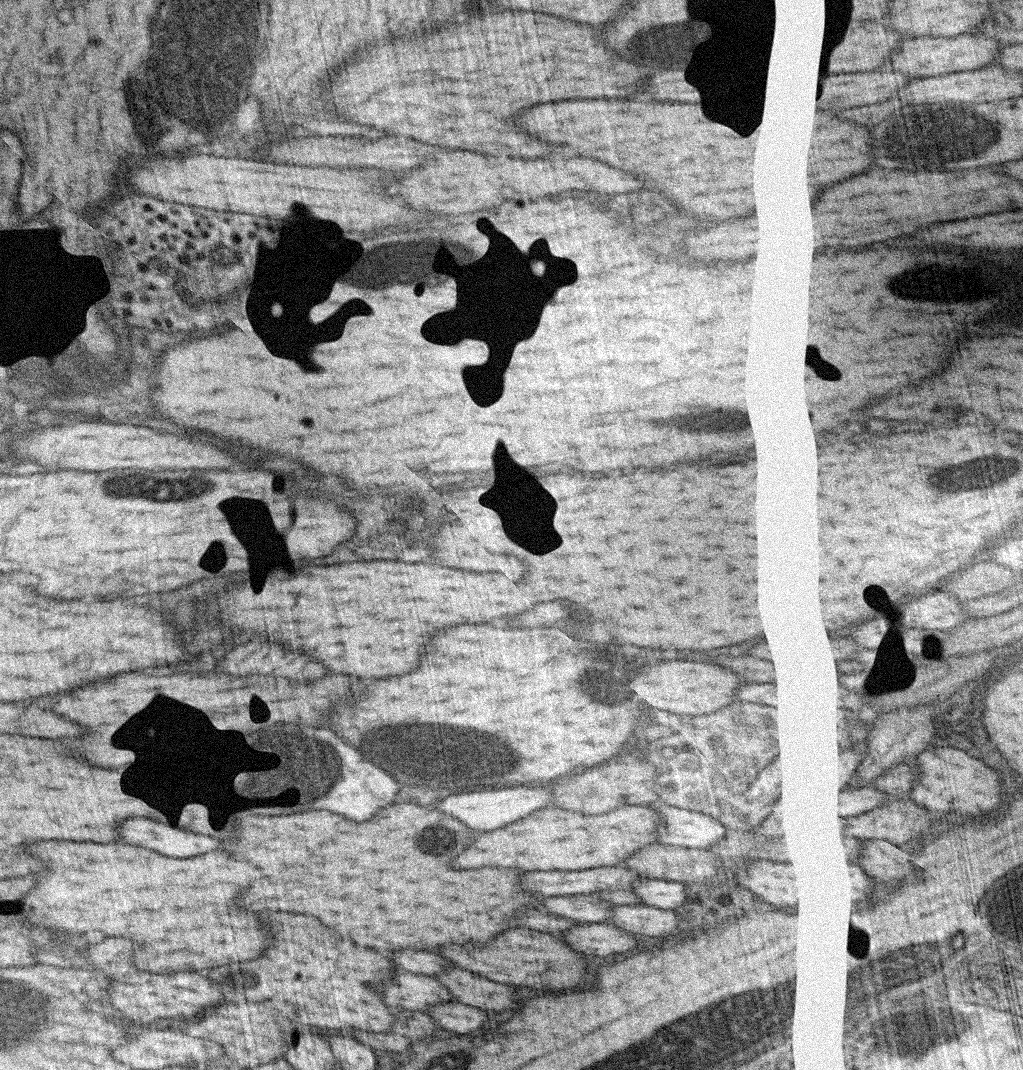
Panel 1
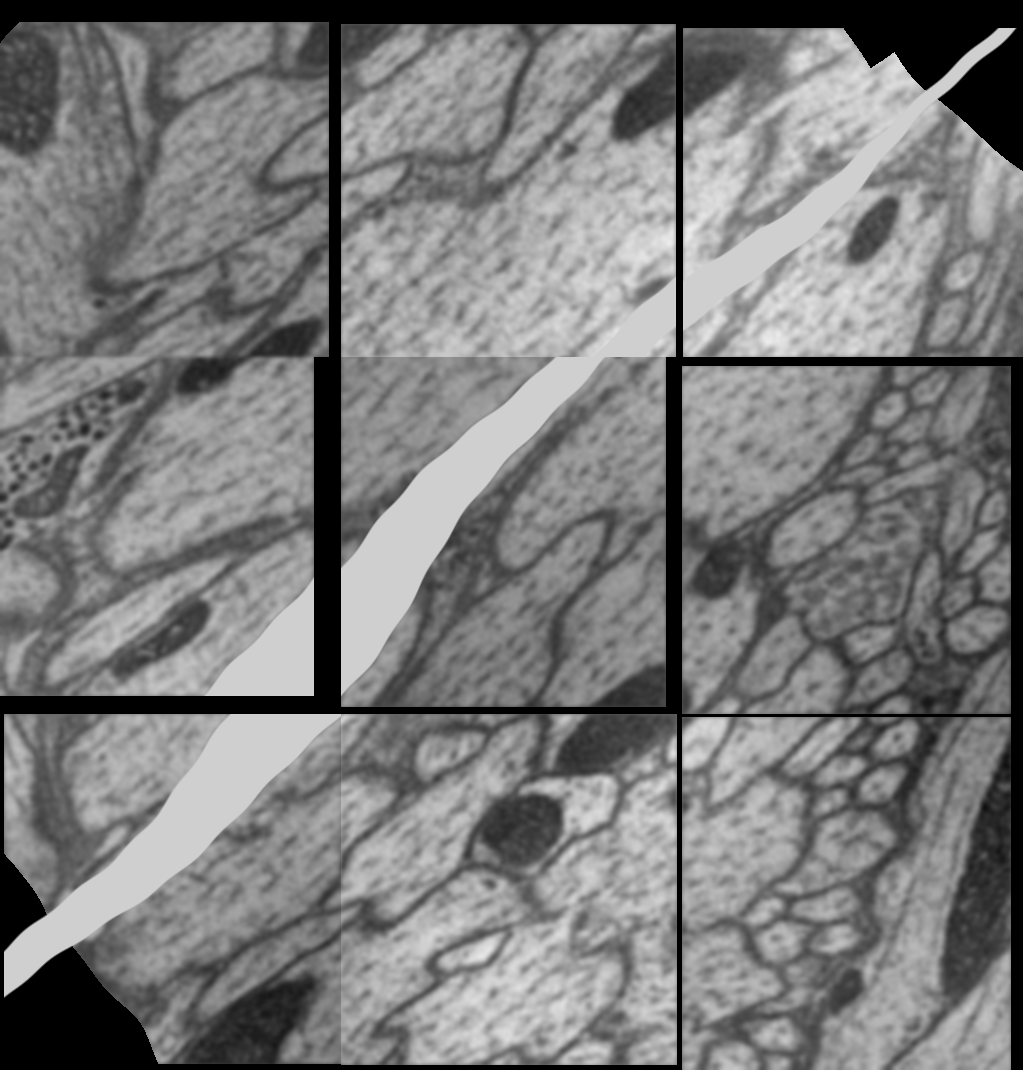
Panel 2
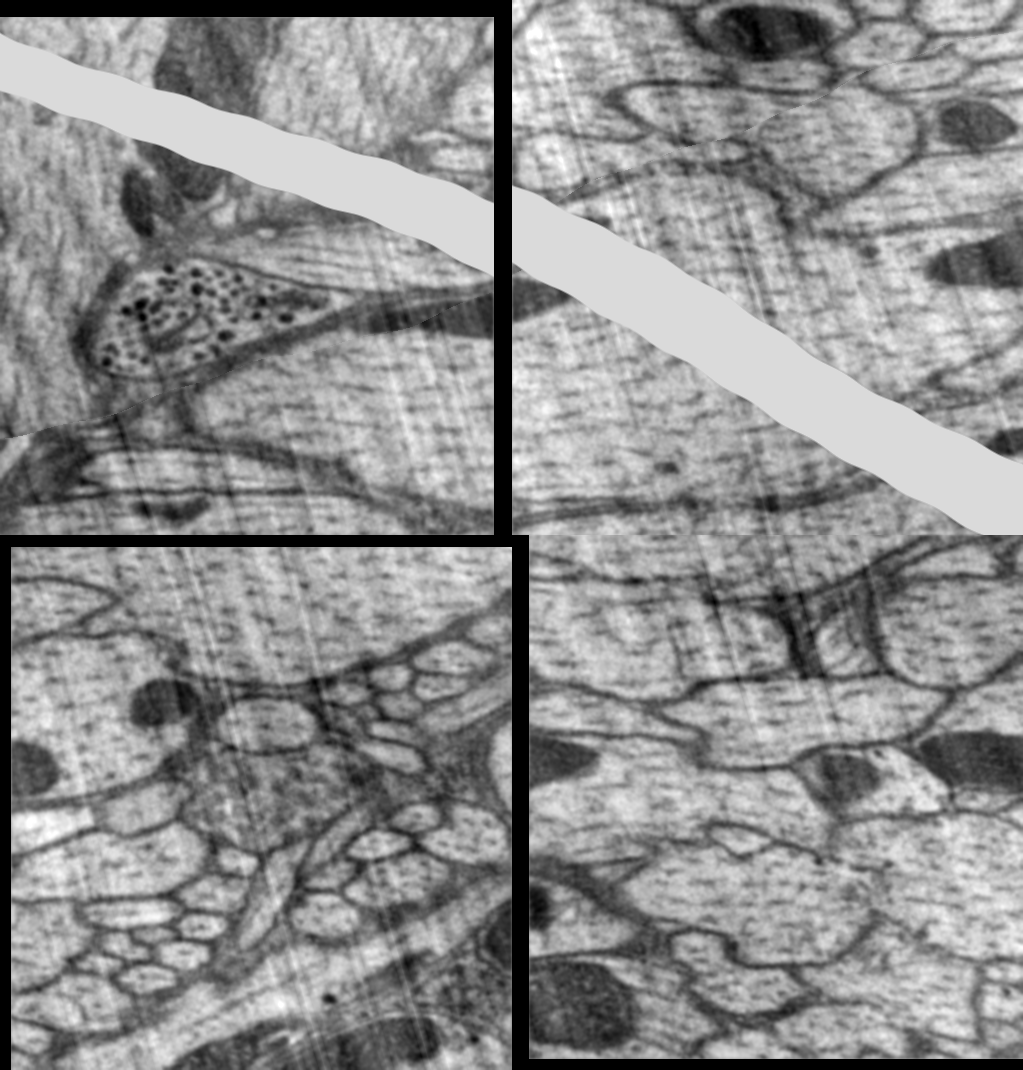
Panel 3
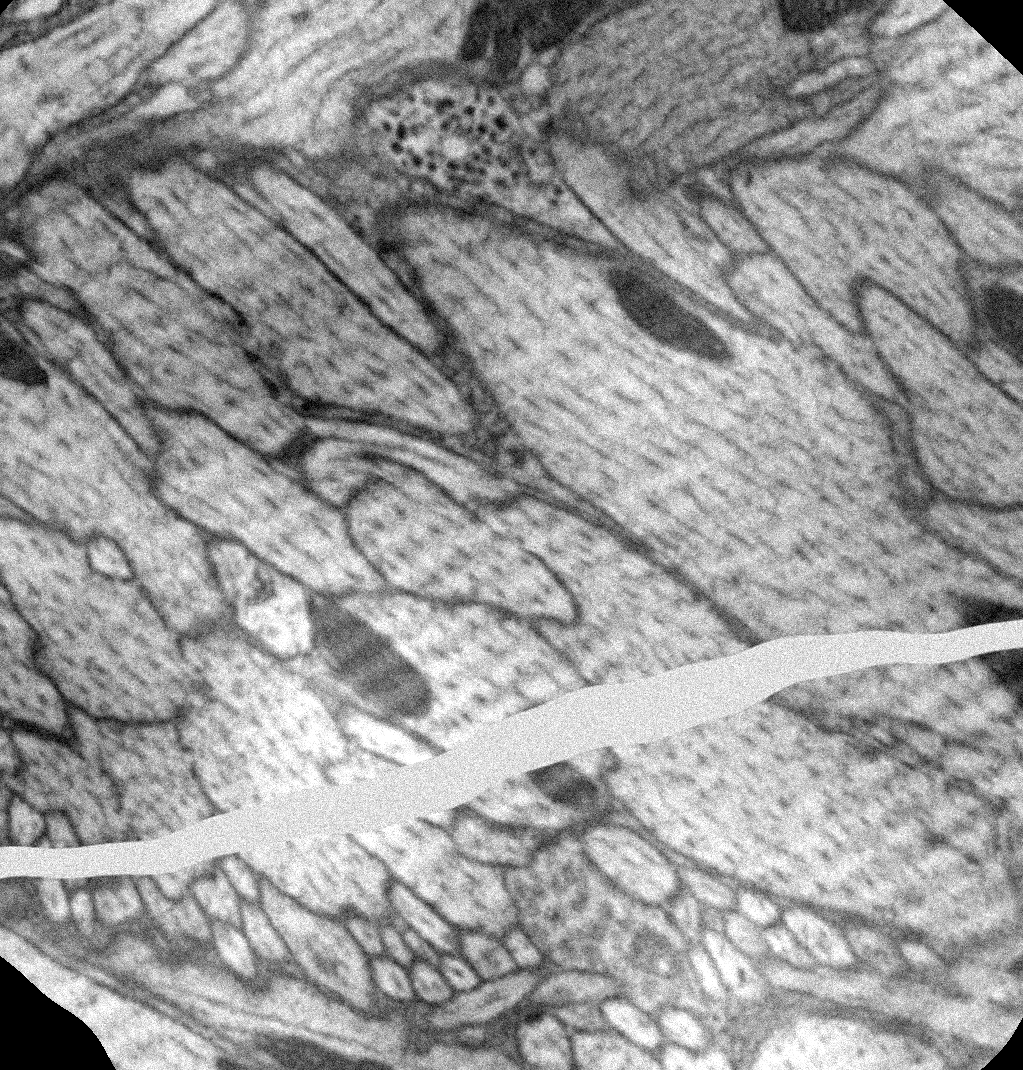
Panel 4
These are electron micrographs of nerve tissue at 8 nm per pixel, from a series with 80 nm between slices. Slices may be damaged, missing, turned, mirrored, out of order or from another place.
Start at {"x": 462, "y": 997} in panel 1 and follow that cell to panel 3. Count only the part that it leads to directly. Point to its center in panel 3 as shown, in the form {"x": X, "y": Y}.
{"x": 28, "y": 1038}

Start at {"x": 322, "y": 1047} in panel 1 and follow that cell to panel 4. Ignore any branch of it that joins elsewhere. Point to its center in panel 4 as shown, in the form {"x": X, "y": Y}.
{"x": 60, "y": 831}

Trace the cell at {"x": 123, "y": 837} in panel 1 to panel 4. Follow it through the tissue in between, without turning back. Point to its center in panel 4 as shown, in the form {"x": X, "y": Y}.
{"x": 105, "y": 557}

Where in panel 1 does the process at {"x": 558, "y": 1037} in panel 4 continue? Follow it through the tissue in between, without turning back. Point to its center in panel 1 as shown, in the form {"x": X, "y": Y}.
{"x": 782, "y": 884}

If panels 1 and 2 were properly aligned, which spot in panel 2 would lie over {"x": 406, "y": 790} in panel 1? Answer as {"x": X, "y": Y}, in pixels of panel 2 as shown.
{"x": 618, "y": 779}

